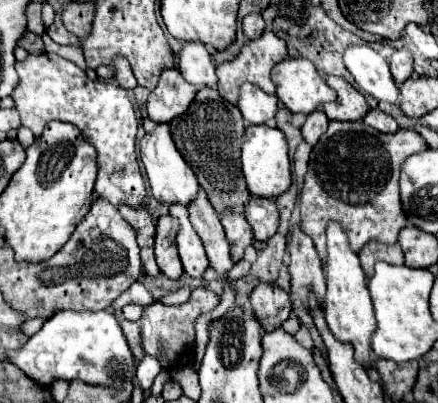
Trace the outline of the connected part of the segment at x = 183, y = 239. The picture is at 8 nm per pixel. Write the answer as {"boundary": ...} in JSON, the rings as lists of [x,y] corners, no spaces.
{"boundary":[[[172,204],[170,216],[176,218],[180,224],[176,244],[178,244],[178,254],[180,254],[184,272],[192,278],[200,278],[208,266],[208,258],[206,258],[204,244],[202,244],[200,236],[196,234],[196,230],[192,228],[192,224],[188,220],[188,210],[180,208],[180,204]]]}

